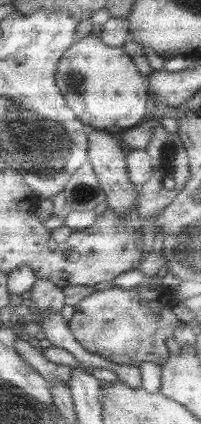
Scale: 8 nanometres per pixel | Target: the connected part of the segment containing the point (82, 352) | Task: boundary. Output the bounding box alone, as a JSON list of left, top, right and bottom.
[42,313,142,389]

